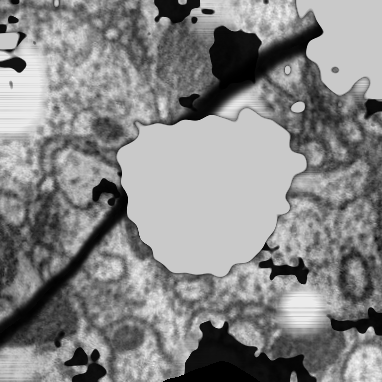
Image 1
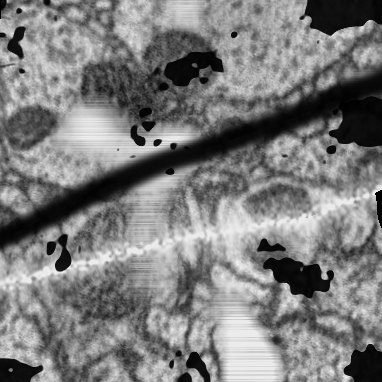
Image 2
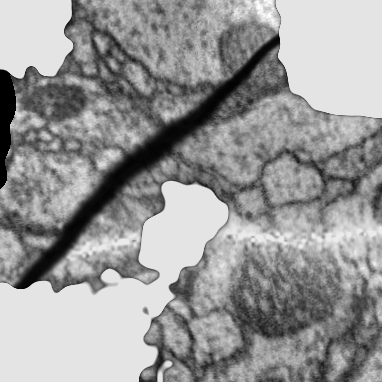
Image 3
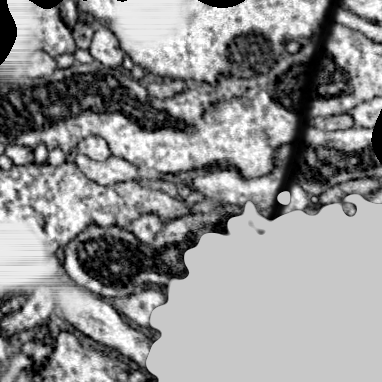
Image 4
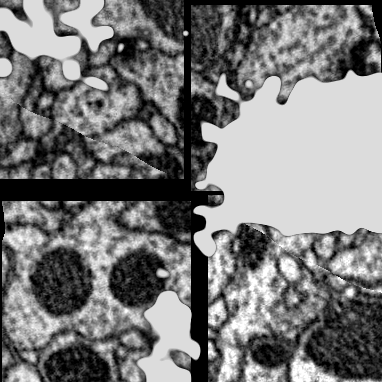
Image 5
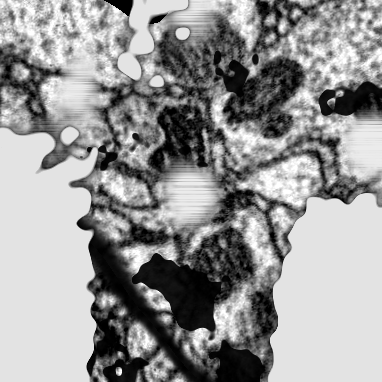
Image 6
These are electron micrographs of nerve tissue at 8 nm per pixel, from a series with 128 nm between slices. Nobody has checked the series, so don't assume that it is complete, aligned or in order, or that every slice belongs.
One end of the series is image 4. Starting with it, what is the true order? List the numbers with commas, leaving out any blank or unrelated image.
4, 3, 2, 6, 1, 5

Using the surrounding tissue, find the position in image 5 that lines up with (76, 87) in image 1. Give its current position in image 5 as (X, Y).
(303, 64)

